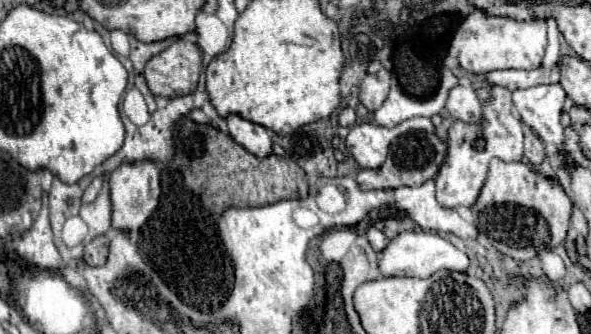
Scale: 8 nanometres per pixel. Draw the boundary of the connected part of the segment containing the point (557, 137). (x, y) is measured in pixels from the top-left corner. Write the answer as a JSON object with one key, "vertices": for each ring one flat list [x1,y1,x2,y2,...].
{"vertices":[[560,84,518,88,512,92,512,102,520,120,530,126,546,144,556,144,560,152,566,152,564,128,560,126,564,98,566,92]]}

